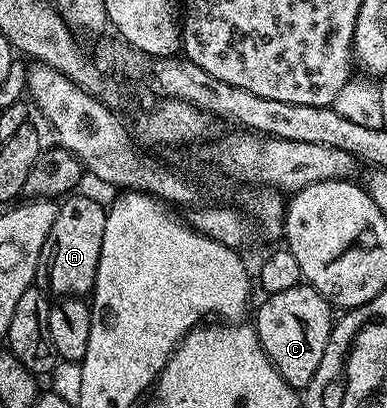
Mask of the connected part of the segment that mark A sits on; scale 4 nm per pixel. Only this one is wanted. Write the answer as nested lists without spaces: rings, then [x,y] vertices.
[[[71,194],[59,204],[57,218],[53,218],[53,230],[45,238],[39,265],[35,271],[38,287],[52,297],[86,297],[94,289],[97,278],[97,262],[101,258],[101,238],[105,235],[107,208],[99,205],[91,196]]]

